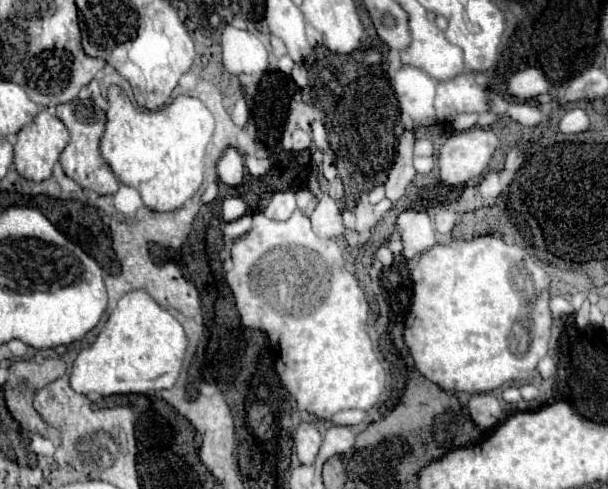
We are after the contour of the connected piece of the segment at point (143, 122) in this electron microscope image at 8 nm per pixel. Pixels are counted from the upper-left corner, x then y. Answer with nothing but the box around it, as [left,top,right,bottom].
[99,85,215,213]

